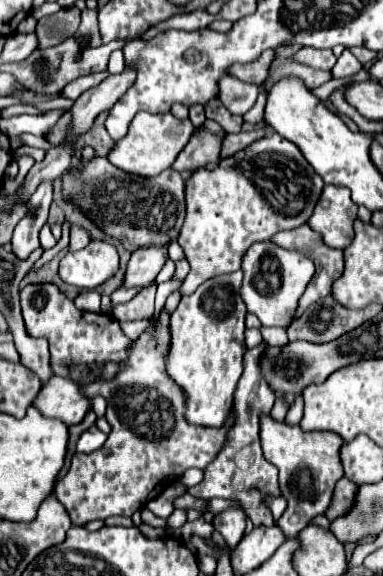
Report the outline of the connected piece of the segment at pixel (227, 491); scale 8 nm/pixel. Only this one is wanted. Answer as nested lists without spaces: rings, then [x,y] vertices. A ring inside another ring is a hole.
[[[263,342],[261,346],[245,352],[245,362],[243,362],[245,370],[243,370],[243,376],[241,376],[239,386],[235,390],[235,416],[237,416],[237,420],[235,420],[233,432],[229,430],[229,438],[227,438],[225,448],[205,468],[203,482],[187,490],[195,498],[207,498],[207,500],[233,498],[233,500],[239,500],[255,526],[273,524],[273,516],[267,510],[267,506],[263,504],[263,500],[267,494],[279,494],[277,468],[269,460],[265,460],[265,456],[261,454],[261,440],[259,440],[261,416],[269,414],[273,408],[273,402],[275,402],[273,390],[267,386],[267,382],[263,382],[263,378],[259,374],[259,354],[263,354],[265,346],[267,344]]]

